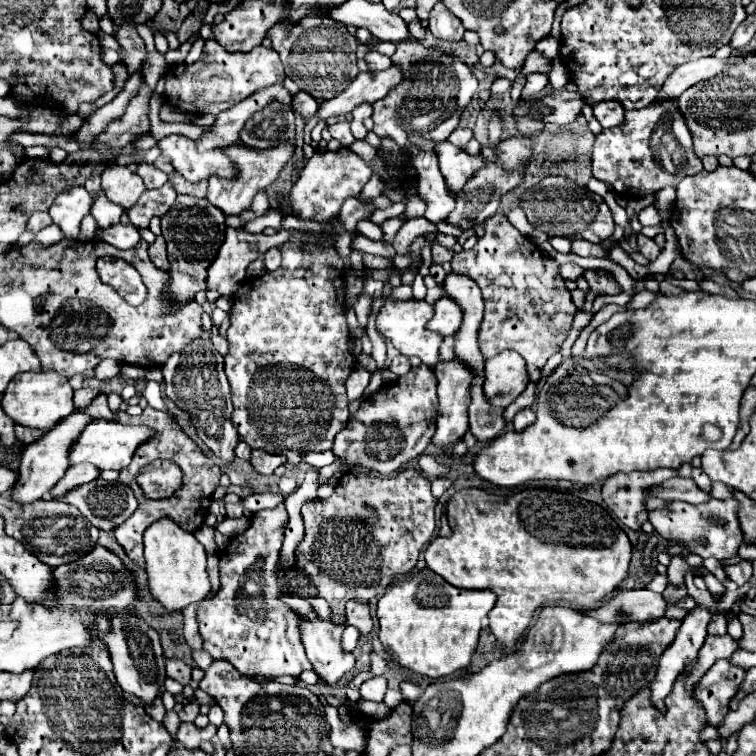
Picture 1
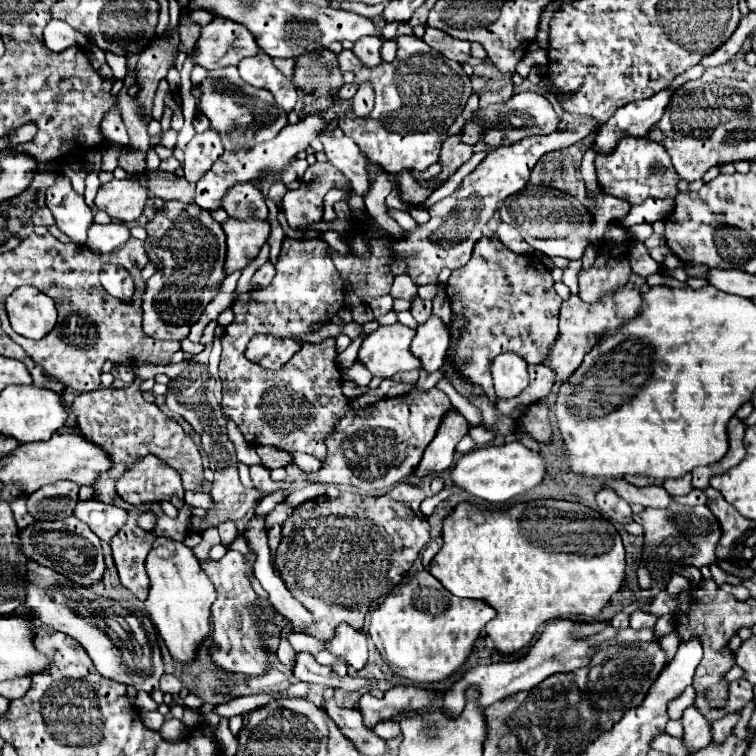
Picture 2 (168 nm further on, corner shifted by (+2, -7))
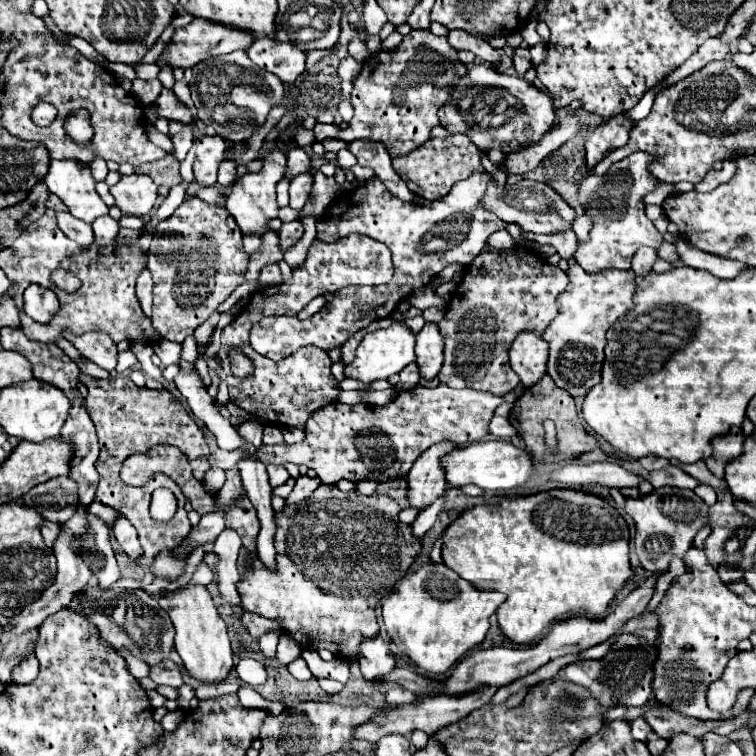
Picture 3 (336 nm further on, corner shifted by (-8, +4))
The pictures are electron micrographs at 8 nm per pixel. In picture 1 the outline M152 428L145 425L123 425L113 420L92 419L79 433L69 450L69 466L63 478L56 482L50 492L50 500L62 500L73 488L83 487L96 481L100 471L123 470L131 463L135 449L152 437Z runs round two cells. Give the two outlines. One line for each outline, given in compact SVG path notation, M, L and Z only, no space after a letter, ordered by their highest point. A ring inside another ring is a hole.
M92 419L83 432L79 433L73 441L69 450L69 466L76 464L89 463L99 471L103 470L123 470L131 463L135 454L135 449L143 444L148 437L152 437L152 428L145 425L123 425L113 420Z
M89 463L76 464L66 470L63 478L56 482L50 492L50 500L62 500L73 488L83 487L96 481L100 471Z

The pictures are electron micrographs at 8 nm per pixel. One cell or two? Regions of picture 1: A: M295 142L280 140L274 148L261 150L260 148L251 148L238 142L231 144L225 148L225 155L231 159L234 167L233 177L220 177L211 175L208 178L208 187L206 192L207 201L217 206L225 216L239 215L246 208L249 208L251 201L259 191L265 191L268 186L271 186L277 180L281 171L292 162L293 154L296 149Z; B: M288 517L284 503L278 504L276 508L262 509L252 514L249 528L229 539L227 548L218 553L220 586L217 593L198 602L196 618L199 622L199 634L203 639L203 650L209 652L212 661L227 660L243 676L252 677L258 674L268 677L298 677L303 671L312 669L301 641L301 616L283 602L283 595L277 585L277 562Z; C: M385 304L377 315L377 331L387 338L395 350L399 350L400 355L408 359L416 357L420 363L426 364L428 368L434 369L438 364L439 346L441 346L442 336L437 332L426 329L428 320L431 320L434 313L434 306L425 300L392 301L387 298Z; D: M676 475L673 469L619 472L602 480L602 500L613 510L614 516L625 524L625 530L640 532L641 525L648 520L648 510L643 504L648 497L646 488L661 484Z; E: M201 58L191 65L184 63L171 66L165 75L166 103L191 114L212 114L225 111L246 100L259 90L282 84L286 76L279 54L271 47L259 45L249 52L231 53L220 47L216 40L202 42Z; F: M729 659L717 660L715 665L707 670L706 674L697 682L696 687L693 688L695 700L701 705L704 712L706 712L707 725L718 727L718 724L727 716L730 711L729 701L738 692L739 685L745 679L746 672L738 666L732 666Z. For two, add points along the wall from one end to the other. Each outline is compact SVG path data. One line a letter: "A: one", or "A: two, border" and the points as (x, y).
A: one
B: one
C: one
D: one
E: one
F: one

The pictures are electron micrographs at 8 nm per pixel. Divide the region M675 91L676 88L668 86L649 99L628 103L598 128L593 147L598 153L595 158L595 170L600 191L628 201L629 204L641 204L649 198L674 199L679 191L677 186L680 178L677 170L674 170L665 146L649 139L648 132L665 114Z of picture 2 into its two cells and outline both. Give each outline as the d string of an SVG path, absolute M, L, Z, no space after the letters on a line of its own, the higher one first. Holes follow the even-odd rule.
M666 87L649 99L628 103L614 112L611 119L601 124L593 141L598 154L608 154L624 136L641 138L648 136L650 127L661 120L676 88Z
M624 136L613 151L596 156L595 170L600 191L628 201L629 204L641 204L649 198L674 199L679 191L677 186L680 178L677 170L674 170L669 152L666 152L665 146L661 146L661 143L649 139L649 136Z

